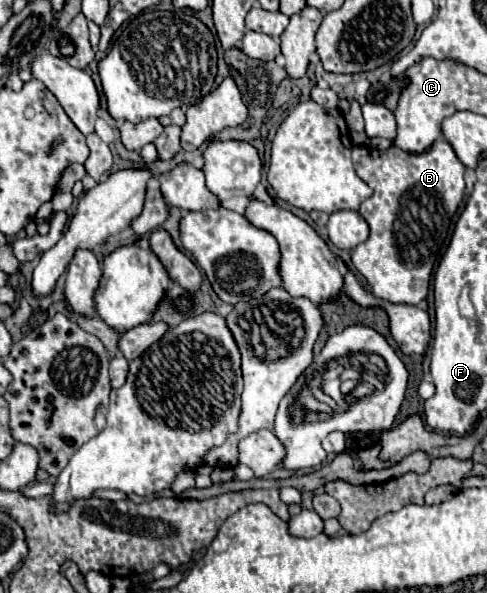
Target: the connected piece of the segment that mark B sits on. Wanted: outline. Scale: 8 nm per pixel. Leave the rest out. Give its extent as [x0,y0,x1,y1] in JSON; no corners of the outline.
[351,138,465,304]

